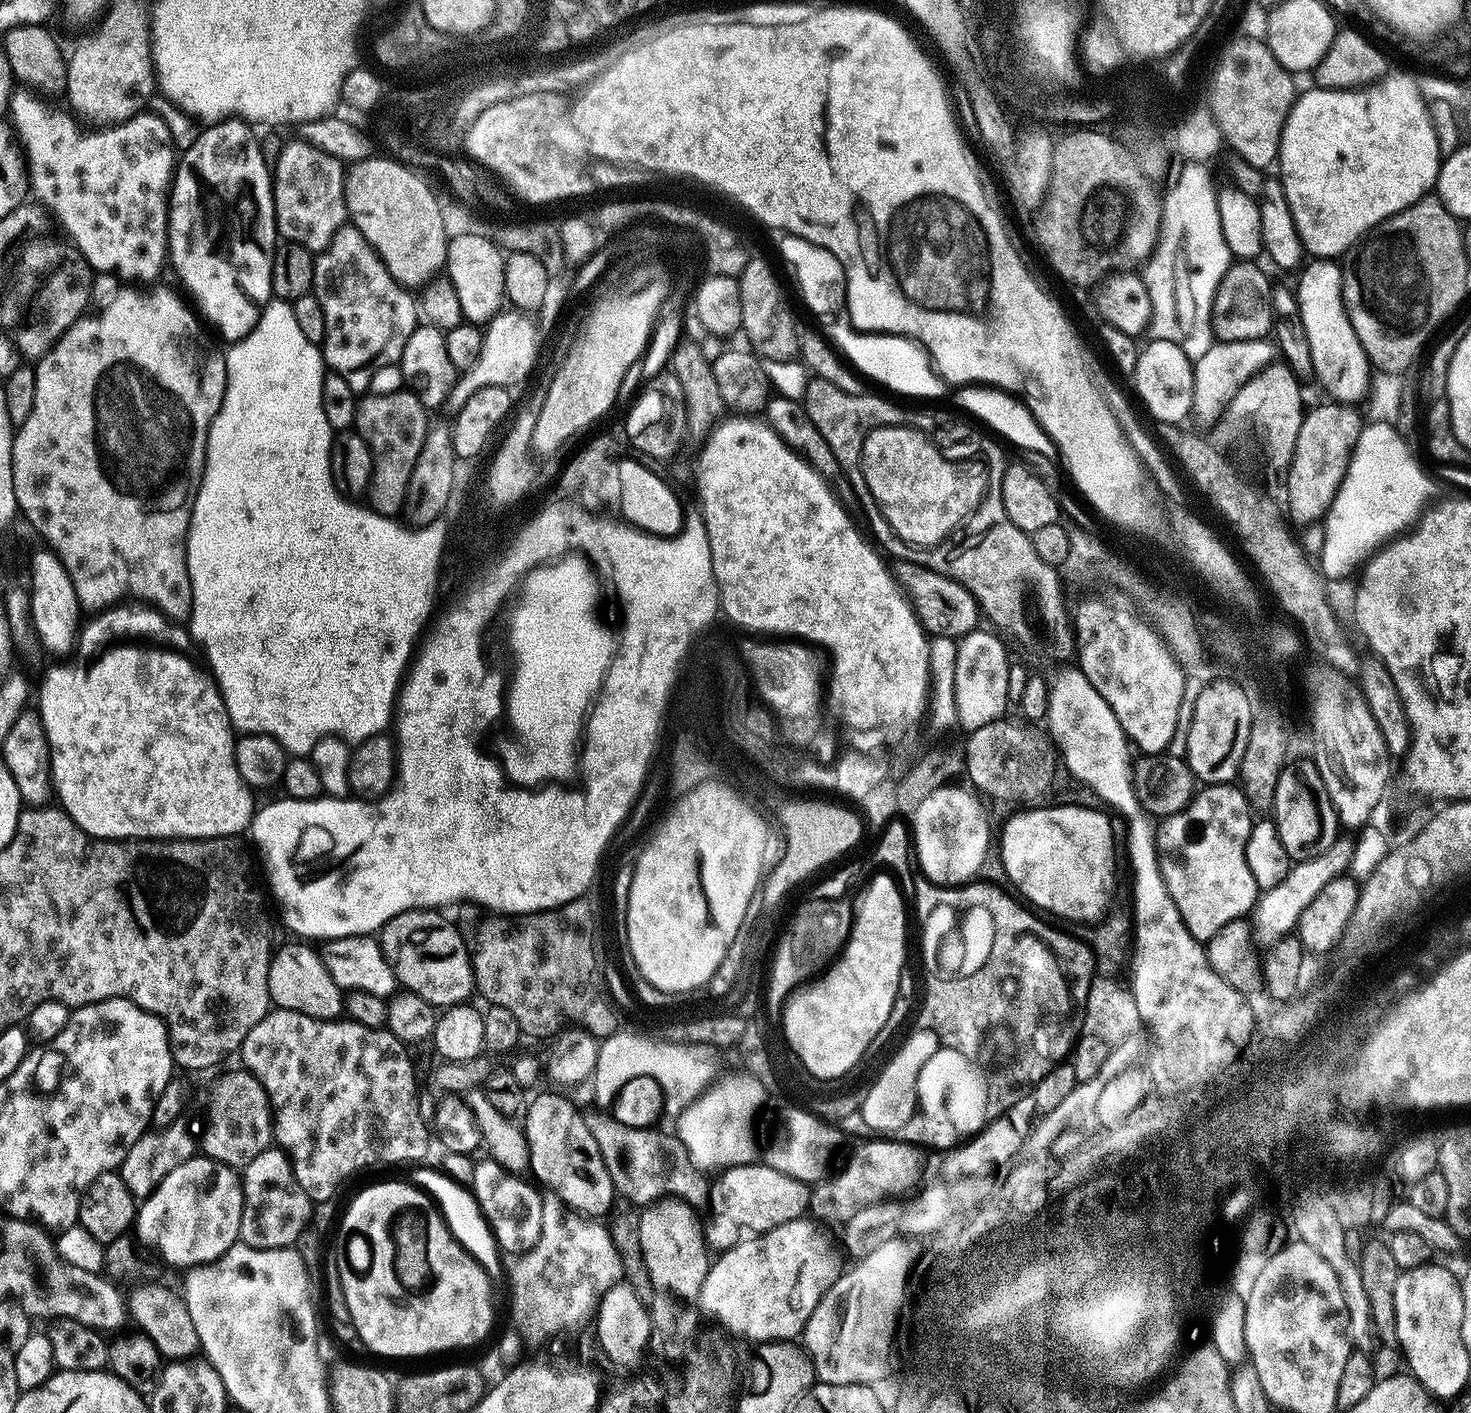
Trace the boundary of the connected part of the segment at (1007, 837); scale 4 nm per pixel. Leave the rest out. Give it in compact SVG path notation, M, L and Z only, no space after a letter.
M1058 805L1020 810L1017 816L1010 817L998 844L1007 883L1012 883L1029 905L1037 904L1032 905L1037 909L1045 908L1046 911L1053 912L1064 920L1099 921L1109 911L1108 903L1111 902L1112 891L1116 888L1116 848L1118 848L1117 840L1112 837L1111 819L1104 815L1105 813L1098 809L1080 808L1078 805Z

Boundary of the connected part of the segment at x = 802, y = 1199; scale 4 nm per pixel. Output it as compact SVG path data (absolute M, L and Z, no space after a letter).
M757 1162L754 1164L739 1164L737 1168L725 1168L720 1180L720 1204L728 1215L728 1220L736 1228L741 1228L744 1234L759 1234L769 1232L771 1228L782 1226L791 1220L799 1220L809 1211L810 1188L801 1180L790 1178L769 1164Z

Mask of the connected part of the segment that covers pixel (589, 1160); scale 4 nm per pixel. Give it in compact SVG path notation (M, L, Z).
M544 1092L533 1100L531 1097L522 1116L522 1127L528 1139L531 1173L535 1173L552 1191L549 1193L555 1199L589 1218L604 1218L613 1211L612 1199L617 1199L618 1193L613 1188L606 1162L593 1135L586 1128L584 1112L568 1096Z

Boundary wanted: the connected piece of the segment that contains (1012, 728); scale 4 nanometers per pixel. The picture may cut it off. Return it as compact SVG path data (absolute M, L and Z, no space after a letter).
M1008 718L990 722L967 733L968 741L962 744L966 776L972 779L973 789L985 792L1002 803L1023 804L1027 799L1038 798L1050 778L1054 745L1039 727L1027 723L1011 724Z

